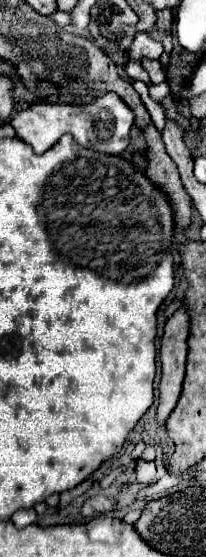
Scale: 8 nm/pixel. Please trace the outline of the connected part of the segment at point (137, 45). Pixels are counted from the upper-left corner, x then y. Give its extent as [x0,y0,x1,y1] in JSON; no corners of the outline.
[129,34,163,60]

